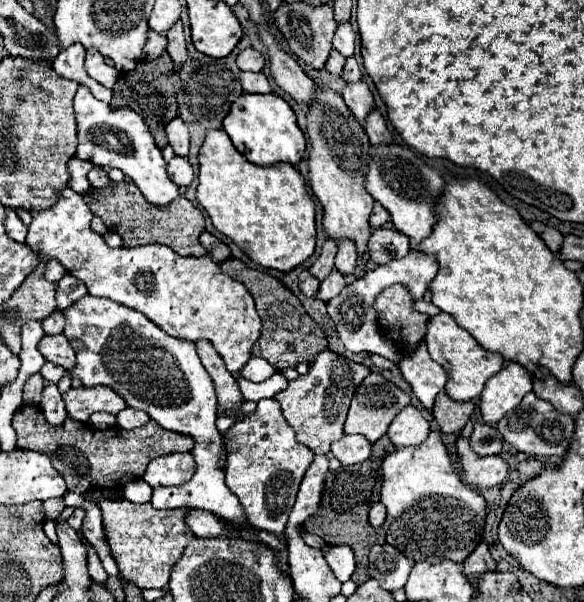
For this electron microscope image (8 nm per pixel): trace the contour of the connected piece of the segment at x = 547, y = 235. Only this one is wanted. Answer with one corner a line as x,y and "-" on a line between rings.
530,222
528,226
530,226
530,228
544,240
544,244
548,244
548,248
550,248
552,252
558,252
560,242
564,240
564,236
562,236
556,228
546,226
546,224
542,224
542,222

